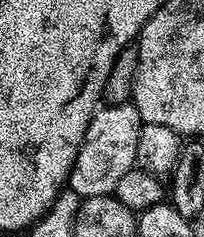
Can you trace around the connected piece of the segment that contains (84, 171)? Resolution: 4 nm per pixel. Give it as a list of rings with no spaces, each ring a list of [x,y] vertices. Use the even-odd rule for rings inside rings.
[[[131,101],[117,106],[101,105],[93,113],[86,128],[86,136],[78,148],[78,156],[66,183],[67,189],[76,193],[81,200],[107,194],[115,195],[118,180],[122,180],[122,176],[126,176],[126,172],[136,166],[141,125],[138,108]]]

